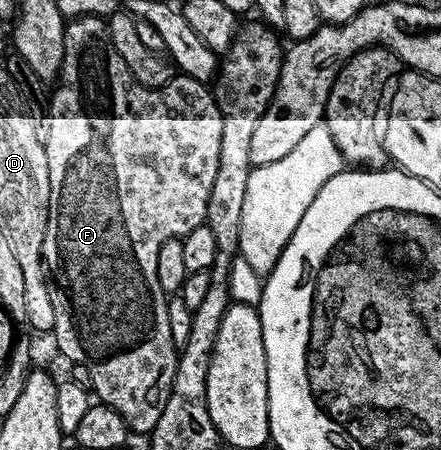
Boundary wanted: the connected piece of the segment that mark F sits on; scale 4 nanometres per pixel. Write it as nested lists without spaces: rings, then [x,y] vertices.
[[[80,16],[67,23],[62,71],[58,73],[54,86],[48,100],[50,125],[44,128],[50,205],[48,206],[48,230],[44,230],[42,247],[42,263],[45,275],[48,277],[52,310],[56,310],[52,339],[58,343],[59,350],[70,359],[71,365],[82,364],[88,370],[88,374],[92,374],[90,388],[93,395],[101,403],[116,410],[116,414],[124,418],[127,429],[131,433],[149,434],[156,426],[156,422],[160,422],[160,414],[164,414],[164,406],[168,402],[172,382],[176,378],[180,351],[179,345],[175,344],[172,338],[172,329],[168,326],[168,294],[160,286],[160,278],[156,278],[156,254],[160,254],[160,246],[164,246],[166,240],[187,236],[192,230],[206,223],[212,184],[216,182],[216,172],[220,170],[220,142],[224,135],[224,118],[218,108],[215,93],[211,89],[209,92],[206,89],[209,87],[201,80],[193,80],[191,76],[178,74],[159,88],[149,88],[141,84],[130,73],[128,66],[124,66],[124,58],[116,54],[110,41],[107,21],[100,16]]]

